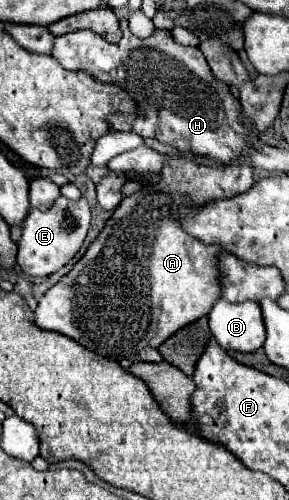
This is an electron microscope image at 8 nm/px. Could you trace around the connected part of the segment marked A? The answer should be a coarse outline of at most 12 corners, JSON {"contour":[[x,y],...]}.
{"contour":[[165,163],[41,297],[35,323],[117,361],[221,297],[181,227],[253,169]]}

